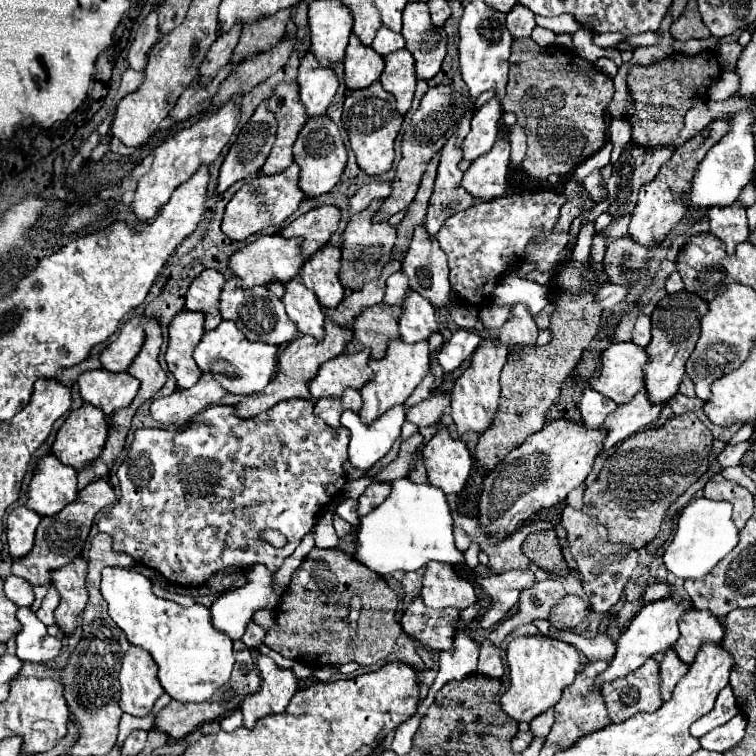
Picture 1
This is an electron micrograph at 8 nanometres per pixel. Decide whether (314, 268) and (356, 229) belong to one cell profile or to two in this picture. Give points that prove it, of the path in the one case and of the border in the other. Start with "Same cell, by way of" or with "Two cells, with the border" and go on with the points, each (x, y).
Two cells, with the border (340, 247), (342, 259), (341, 268), (338, 276), (341, 285), (347, 291)

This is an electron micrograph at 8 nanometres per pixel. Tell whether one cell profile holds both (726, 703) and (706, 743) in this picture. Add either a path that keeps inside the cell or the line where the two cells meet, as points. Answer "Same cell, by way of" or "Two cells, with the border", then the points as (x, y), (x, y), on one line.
Two cells, with the border (699, 739), (703, 735), (710, 733), (713, 729), (724, 725), (740, 712)

